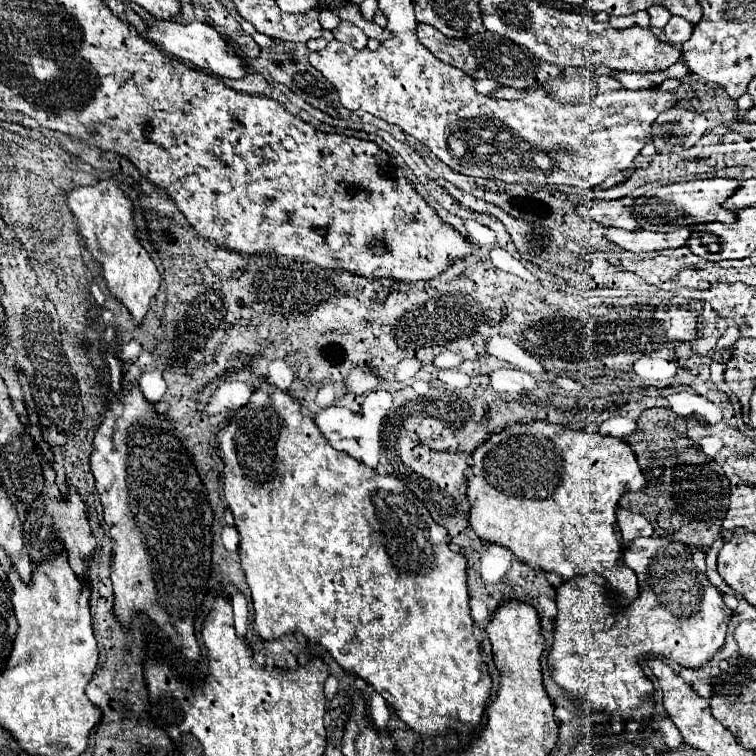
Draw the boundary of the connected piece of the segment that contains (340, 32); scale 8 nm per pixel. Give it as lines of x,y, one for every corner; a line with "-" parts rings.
340,22
340,26
336,28
336,30
332,30
334,32
334,38
336,40
340,40
340,42
346,42
346,44
350,44
352,48
358,48
358,50
362,50
362,48
366,48
366,44
368,44
368,36
364,36
364,32
360,30
360,28
356,28
352,22

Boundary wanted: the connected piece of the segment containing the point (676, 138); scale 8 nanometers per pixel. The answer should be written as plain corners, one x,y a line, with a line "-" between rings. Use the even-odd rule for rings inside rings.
676,108
674,114
660,114
652,124
652,144
658,152
676,152
694,146
704,134
702,114

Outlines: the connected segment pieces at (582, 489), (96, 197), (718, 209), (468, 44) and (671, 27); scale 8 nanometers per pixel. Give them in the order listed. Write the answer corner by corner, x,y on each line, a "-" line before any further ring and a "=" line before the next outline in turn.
532,422
532,424
514,424
508,426
506,430
502,430
500,434
494,434
488,442
484,442
482,446
478,446
472,454
472,478
468,478
468,500
470,500
470,526
474,528
476,536
488,544
504,544
508,550
514,552
514,556
518,560
522,560
524,564
536,566
542,572
554,572
558,574
564,582
568,582
570,578
578,576
578,574
598,574
606,580
606,588
610,592
610,604
612,608
624,608
628,606
636,596
638,596
638,584
636,584
636,574
622,562
622,540
620,540
620,528
616,528
616,504
620,500
620,496
624,492
640,492
644,490
644,474
638,468
636,456
632,452
632,448
620,440
620,438
612,438
612,436
600,436
598,432
590,432
590,430
568,430
564,426
556,426
556,424
548,424
548,422
=
108,178
92,186
80,186
70,190
66,202
72,214
76,216
76,224
80,234
84,236
86,246
90,248
92,256
102,264
102,272
110,292
128,306
130,314
138,324
148,312
152,298
156,296
158,286
162,282
162,276
136,236
138,228
134,222
132,200
122,192
120,182
116,178
=
706,178
706,180
690,180
690,182
674,182
660,186
660,194
652,196
640,196
634,200
632,216
638,220
640,228
650,228
656,224
678,224
678,226
690,226
700,222
732,222
736,220
736,214
730,210
724,210
724,200
740,186
738,180
730,178
=
418,24
416,36
434,56
444,60
446,64
460,68
462,72
466,72
472,78
492,78
504,86
522,90
522,88
530,88
536,84
548,84
548,80
562,76
562,70
558,66
536,60
534,56
528,54
526,48
512,44
510,40
506,40
494,32
482,32
482,34
474,34
474,36
458,40
458,38
446,38
442,32
438,32
436,28
432,28
428,24
=
672,16
668,20
668,24
664,26
664,34
668,38
668,42
672,44
684,44
688,40
688,36
692,34
692,24
688,24
688,20
680,18
680,16

